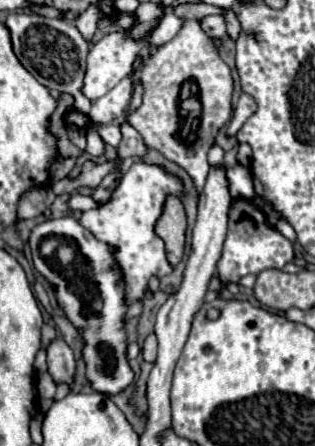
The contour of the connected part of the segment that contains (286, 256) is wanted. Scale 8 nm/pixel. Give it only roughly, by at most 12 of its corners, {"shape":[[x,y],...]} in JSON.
{"shape":[[233,199],[217,273],[249,273],[293,261],[293,243],[249,199]]}

